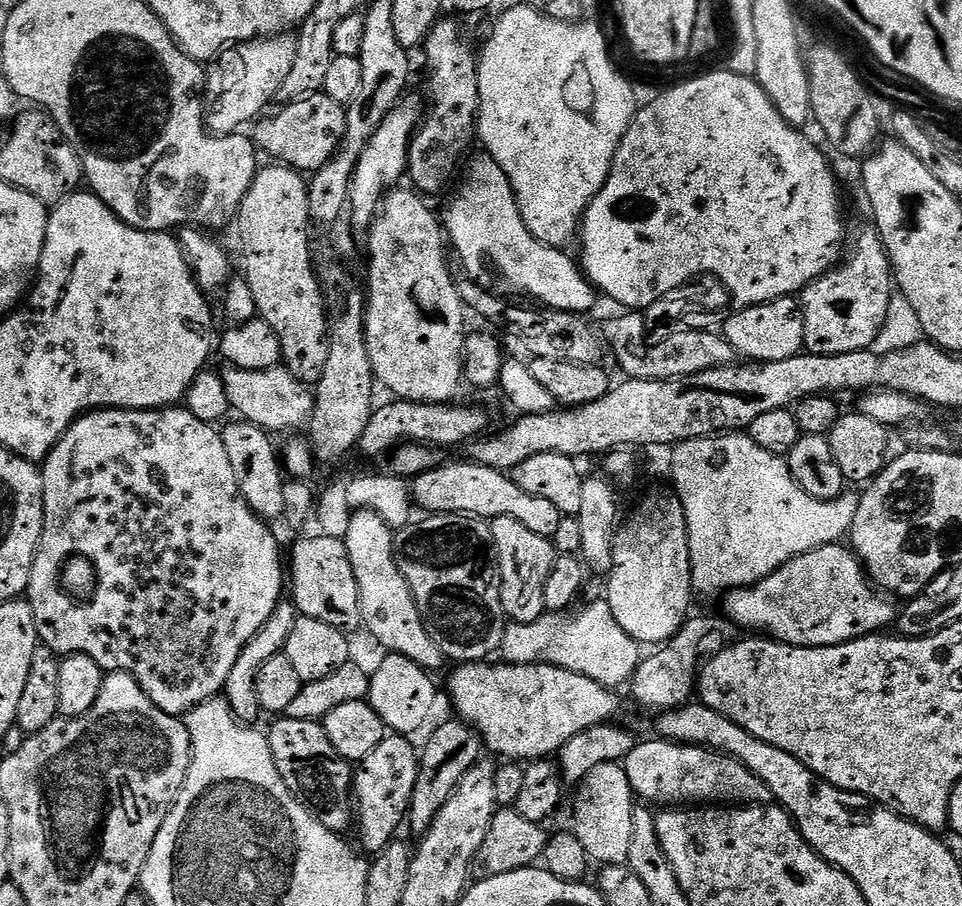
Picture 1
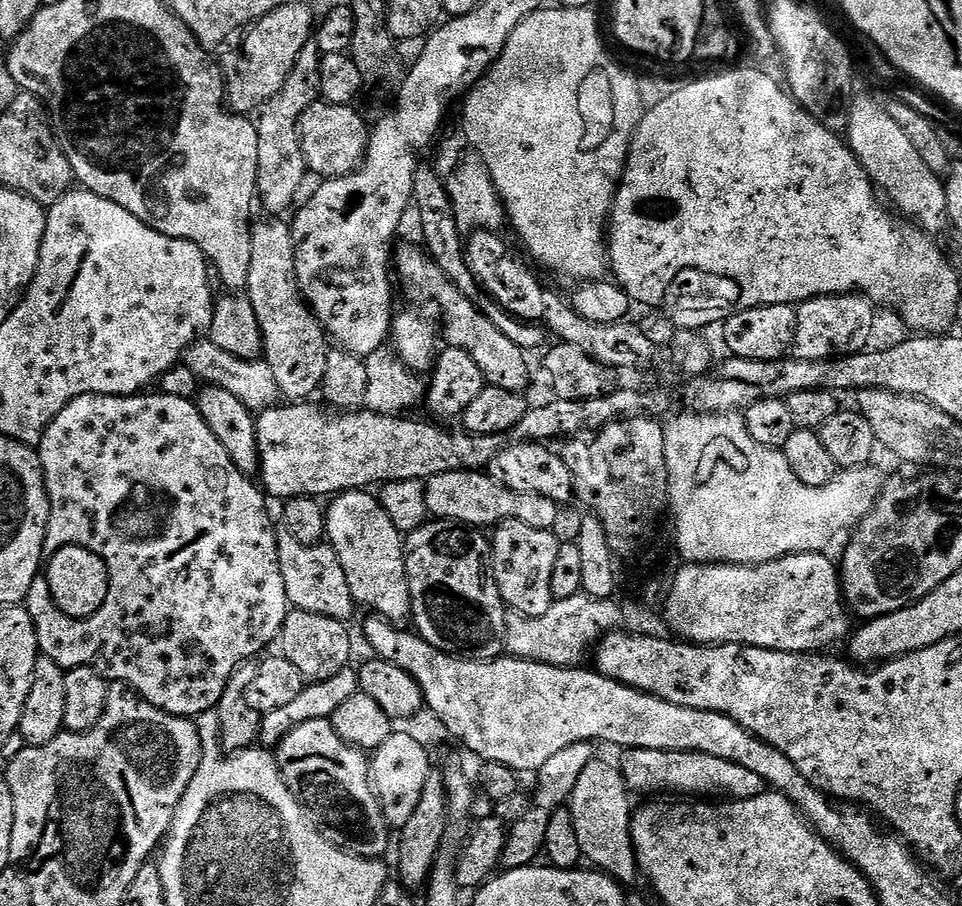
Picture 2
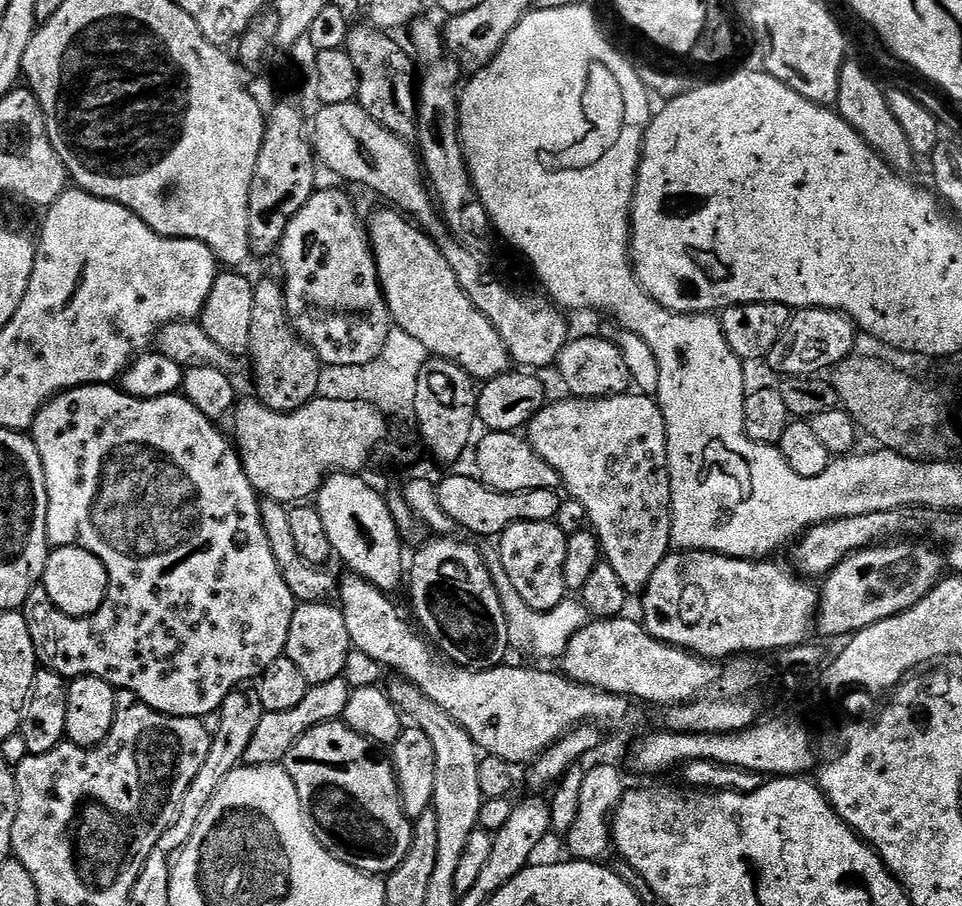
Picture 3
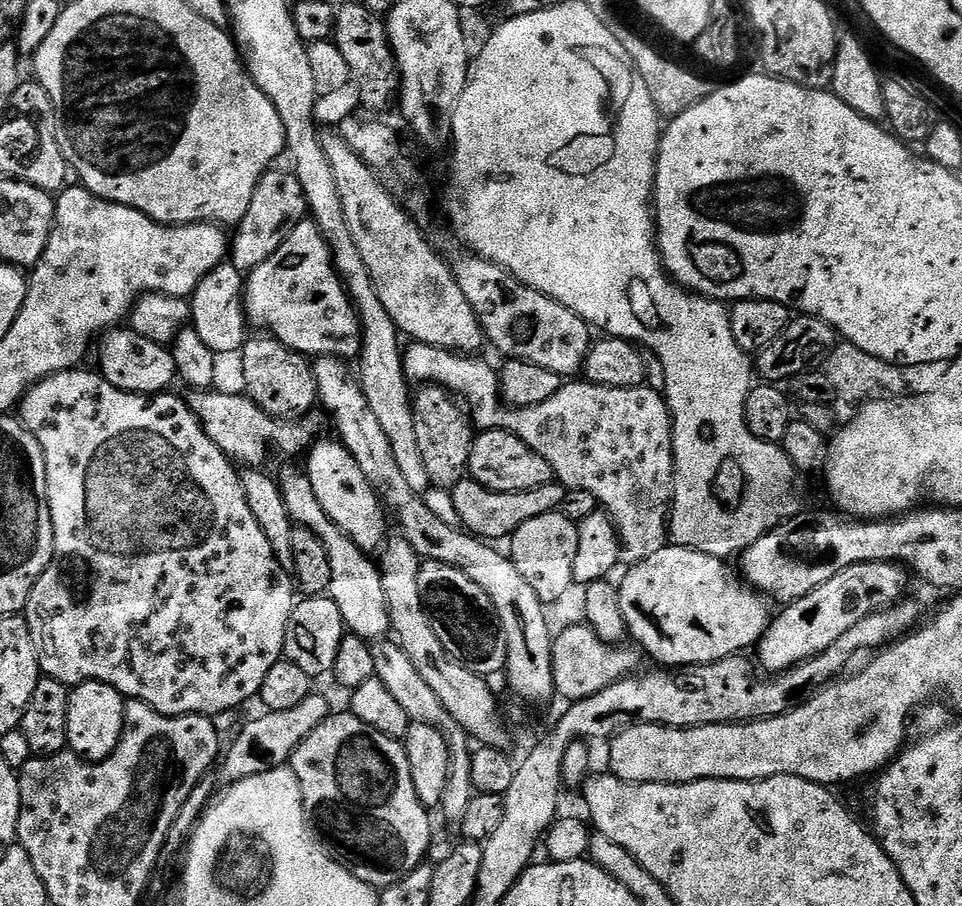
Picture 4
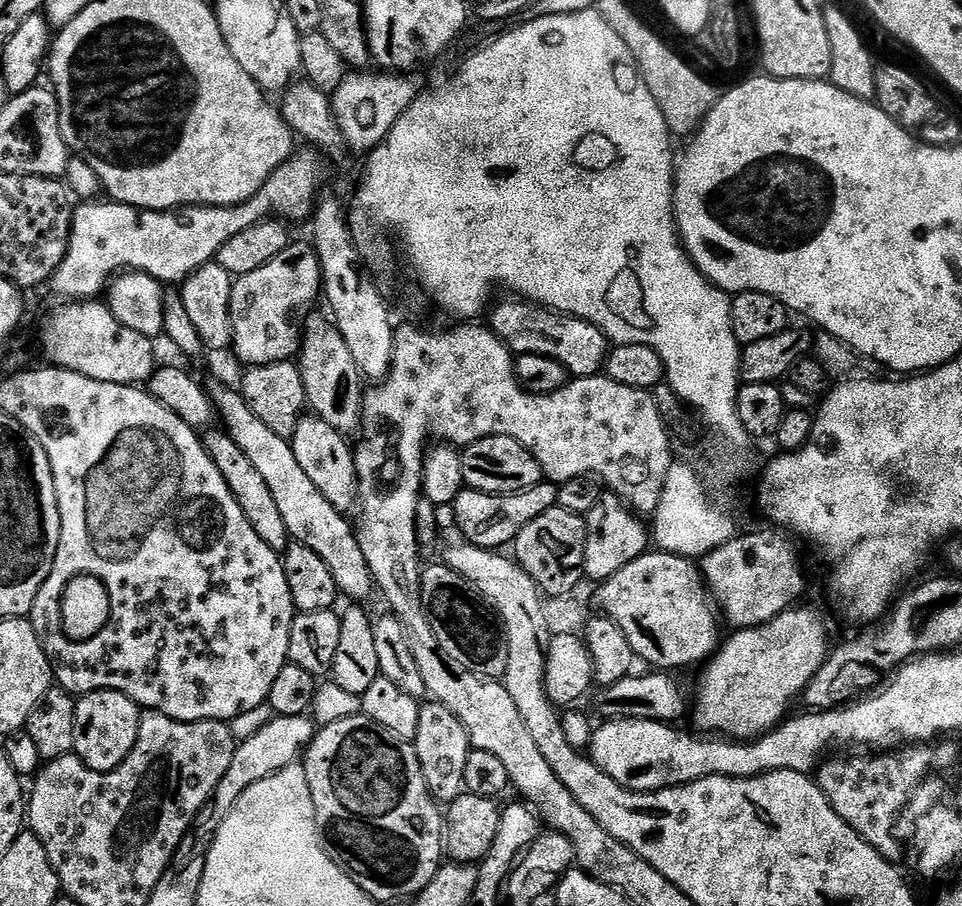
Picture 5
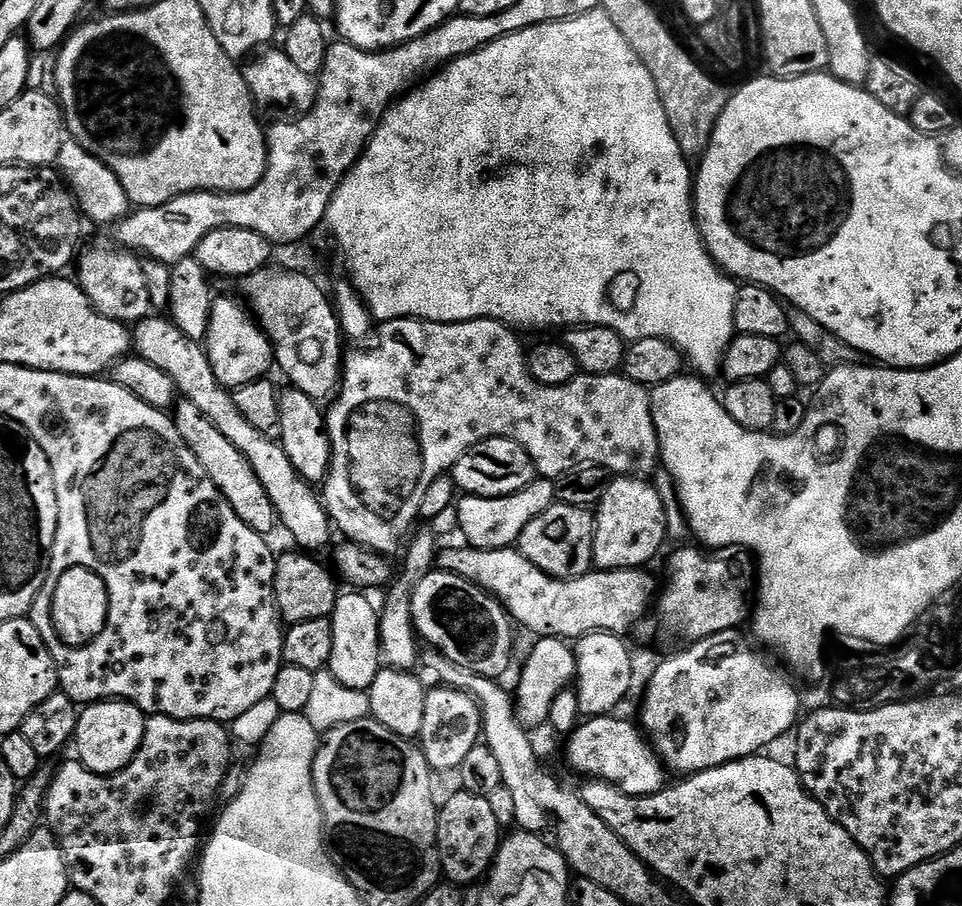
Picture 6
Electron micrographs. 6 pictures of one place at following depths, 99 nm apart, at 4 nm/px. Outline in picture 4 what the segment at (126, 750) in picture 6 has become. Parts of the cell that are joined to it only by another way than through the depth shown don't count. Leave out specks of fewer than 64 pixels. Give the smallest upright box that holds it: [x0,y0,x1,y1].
[66,680,125,764]

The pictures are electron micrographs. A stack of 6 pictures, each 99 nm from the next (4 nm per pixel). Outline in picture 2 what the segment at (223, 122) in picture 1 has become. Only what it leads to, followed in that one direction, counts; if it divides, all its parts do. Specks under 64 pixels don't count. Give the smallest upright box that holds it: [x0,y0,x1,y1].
[222,2,314,114]

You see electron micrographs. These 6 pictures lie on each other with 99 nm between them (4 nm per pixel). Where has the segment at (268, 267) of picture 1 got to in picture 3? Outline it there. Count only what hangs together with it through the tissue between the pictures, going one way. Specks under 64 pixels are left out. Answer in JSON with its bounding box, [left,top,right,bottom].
[246,279,322,412]

